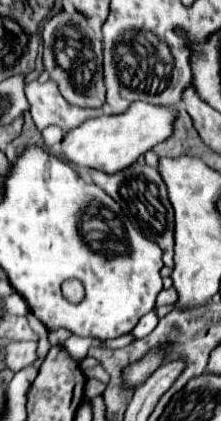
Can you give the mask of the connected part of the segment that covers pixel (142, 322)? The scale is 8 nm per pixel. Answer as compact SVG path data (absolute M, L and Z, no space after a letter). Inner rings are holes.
M149 311L143 319L139 319L139 323L137 323L137 327L131 331L133 335L135 335L135 339L139 339L139 337L145 337L145 335L149 335L155 327L157 327L157 323L159 323L159 317L157 317L157 313L155 311Z

